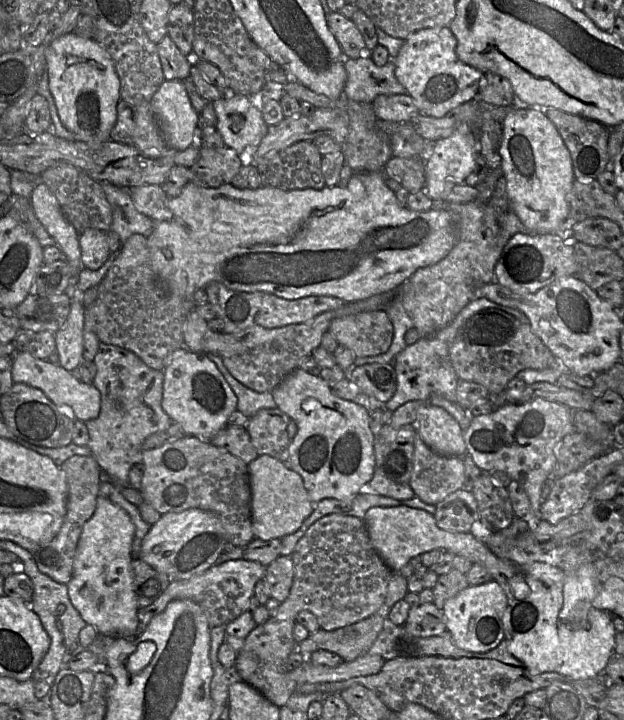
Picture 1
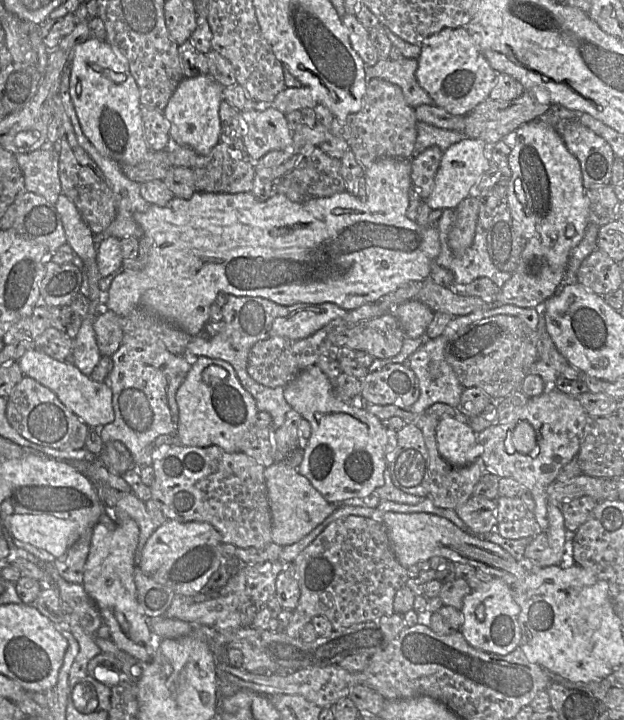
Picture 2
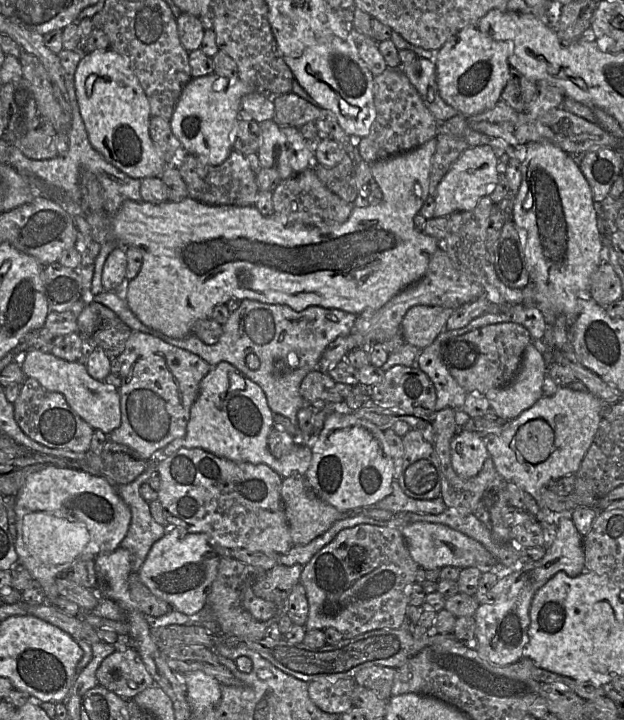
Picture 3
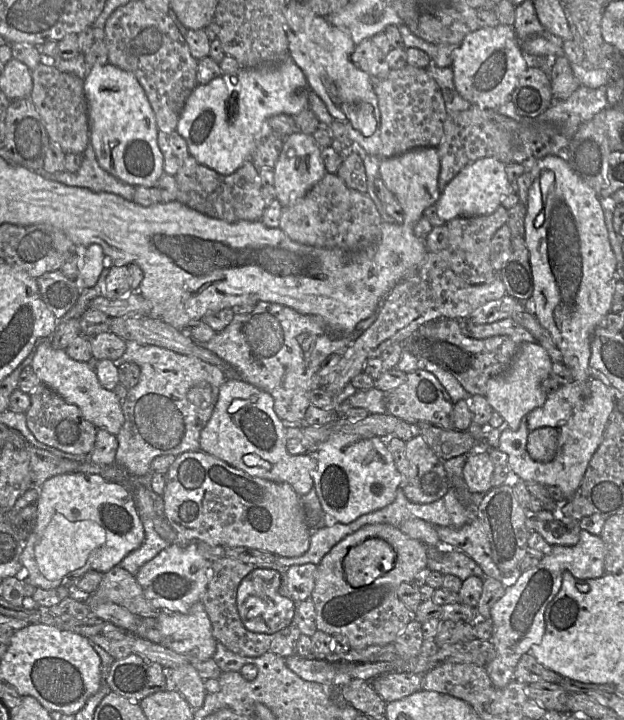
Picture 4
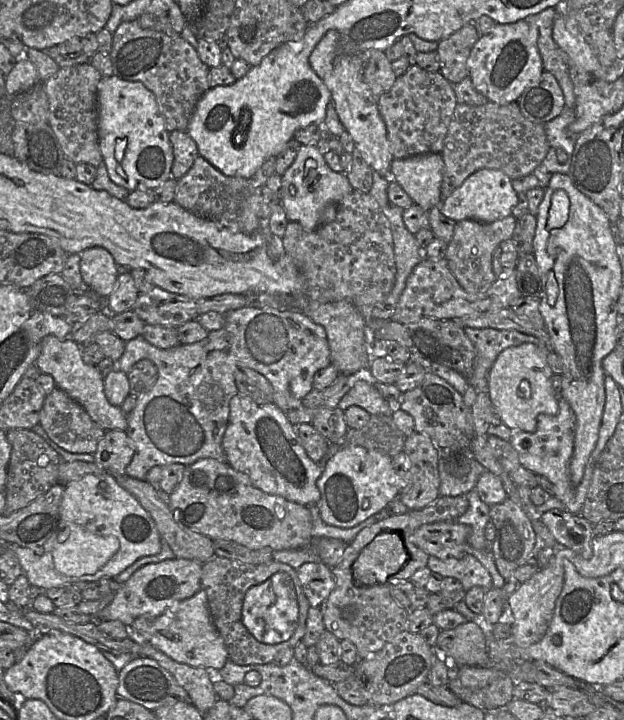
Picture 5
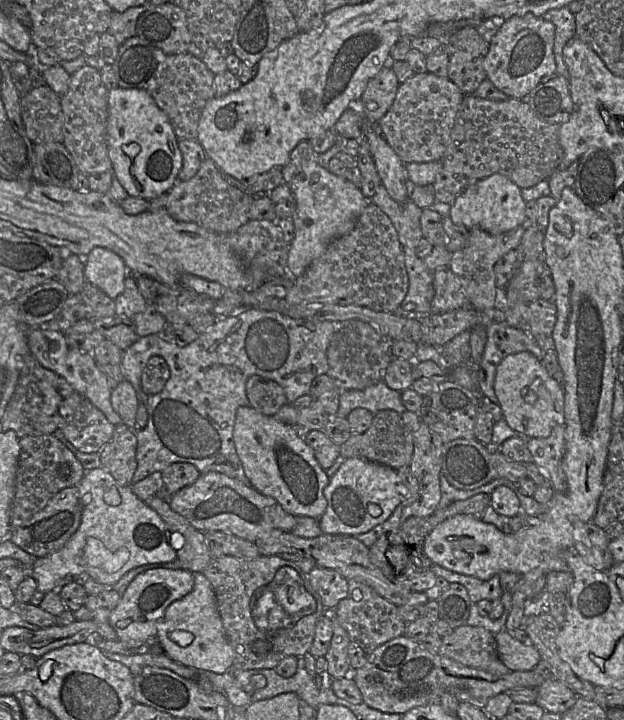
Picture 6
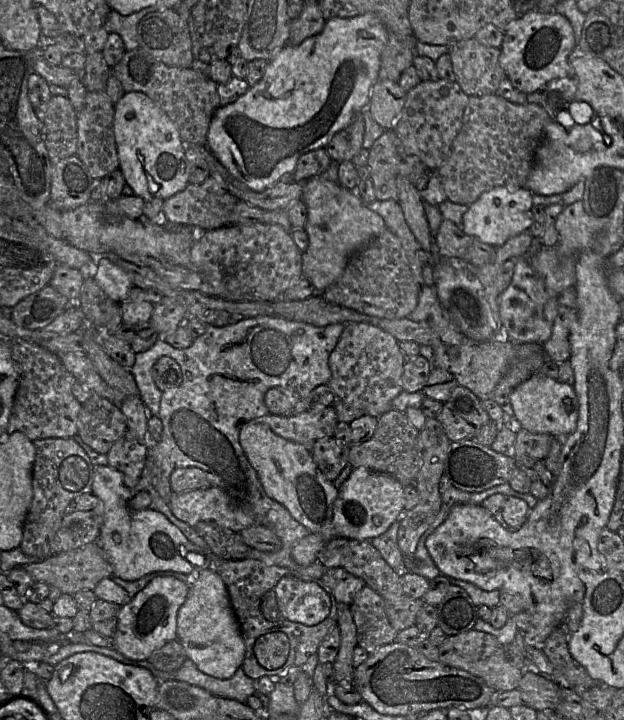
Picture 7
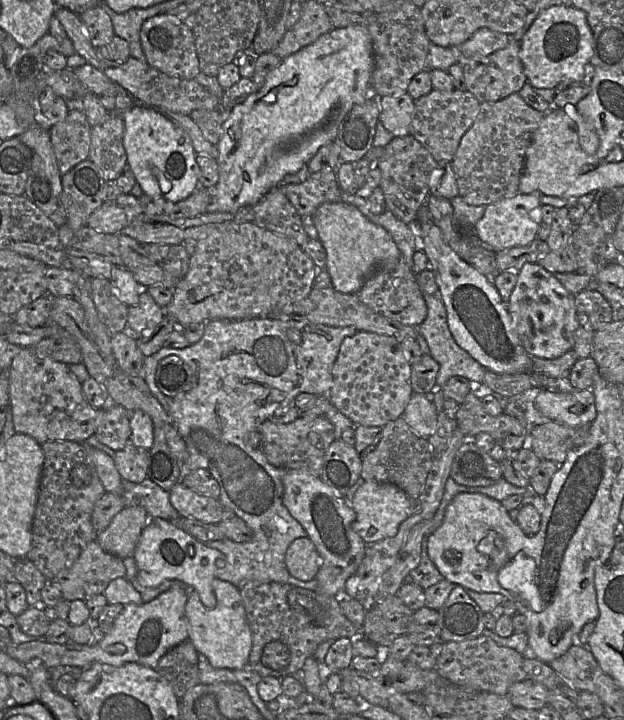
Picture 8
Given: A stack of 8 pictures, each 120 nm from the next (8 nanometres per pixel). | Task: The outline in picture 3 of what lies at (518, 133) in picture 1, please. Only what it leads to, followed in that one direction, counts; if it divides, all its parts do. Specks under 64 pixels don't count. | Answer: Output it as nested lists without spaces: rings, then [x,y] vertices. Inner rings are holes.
[[[550,143],[526,144],[520,171],[521,183],[515,198],[513,221],[523,238],[527,270],[535,287],[534,305],[542,311],[548,324],[556,316],[564,316],[568,331],[569,325],[581,310],[582,301],[590,298],[588,292],[591,276],[603,262],[602,240],[592,191],[575,158]]]

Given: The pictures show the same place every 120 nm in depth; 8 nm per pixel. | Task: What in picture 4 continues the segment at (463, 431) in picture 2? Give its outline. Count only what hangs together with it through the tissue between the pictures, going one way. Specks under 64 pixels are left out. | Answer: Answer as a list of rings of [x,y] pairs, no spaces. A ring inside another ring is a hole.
[[[471,450],[466,455],[463,479],[468,491],[477,496],[484,496],[492,486],[494,465],[487,450]]]

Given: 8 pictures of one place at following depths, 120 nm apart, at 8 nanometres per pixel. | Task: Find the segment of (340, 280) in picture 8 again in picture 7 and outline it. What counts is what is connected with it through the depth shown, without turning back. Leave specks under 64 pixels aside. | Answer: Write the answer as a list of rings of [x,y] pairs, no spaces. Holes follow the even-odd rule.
[[[325,175],[312,177],[303,184],[302,201],[307,207],[307,222],[304,230],[309,240],[309,245],[302,254],[303,278],[321,293],[340,278],[349,258],[387,227],[384,219],[367,208],[360,198],[338,182],[329,180]]]

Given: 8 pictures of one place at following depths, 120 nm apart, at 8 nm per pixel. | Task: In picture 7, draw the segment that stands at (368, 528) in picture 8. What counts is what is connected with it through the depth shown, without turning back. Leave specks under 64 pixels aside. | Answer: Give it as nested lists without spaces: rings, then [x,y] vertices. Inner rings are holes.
[[[355,468],[341,485],[334,503],[333,525],[337,537],[371,541],[383,533],[405,512],[404,486],[394,477]]]

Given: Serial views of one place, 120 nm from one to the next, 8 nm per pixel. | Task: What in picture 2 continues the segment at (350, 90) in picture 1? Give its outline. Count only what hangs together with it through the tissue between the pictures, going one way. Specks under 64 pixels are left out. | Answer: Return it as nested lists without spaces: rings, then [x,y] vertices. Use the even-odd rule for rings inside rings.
[[[403,57],[400,60],[379,59],[373,66],[366,65],[368,80],[379,78],[401,88],[405,101],[415,108],[423,104],[433,104],[432,98],[419,85],[416,79],[418,61],[414,58]]]

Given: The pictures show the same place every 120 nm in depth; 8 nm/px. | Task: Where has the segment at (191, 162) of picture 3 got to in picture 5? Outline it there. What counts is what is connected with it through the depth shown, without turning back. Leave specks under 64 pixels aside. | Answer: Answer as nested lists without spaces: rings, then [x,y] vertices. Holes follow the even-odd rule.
[[[198,155],[190,170],[178,179],[174,201],[193,214],[233,232],[254,233],[259,231],[263,223],[259,218],[260,195],[261,188],[255,186],[251,179],[224,175],[204,157]]]

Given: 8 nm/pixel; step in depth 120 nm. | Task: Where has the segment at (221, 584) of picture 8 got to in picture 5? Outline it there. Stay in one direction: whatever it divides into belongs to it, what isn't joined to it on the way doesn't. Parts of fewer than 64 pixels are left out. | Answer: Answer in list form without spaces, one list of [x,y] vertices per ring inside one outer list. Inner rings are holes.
[[[203,588],[156,617],[138,617],[130,626],[151,644],[177,662],[193,667],[220,670],[229,660],[224,640],[210,614],[207,594]]]

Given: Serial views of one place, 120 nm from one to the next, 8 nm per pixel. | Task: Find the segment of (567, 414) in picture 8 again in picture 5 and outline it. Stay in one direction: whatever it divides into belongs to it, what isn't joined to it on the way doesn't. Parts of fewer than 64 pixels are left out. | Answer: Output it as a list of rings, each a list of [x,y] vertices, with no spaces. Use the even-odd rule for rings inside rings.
[[[533,343],[509,347],[498,355],[489,372],[487,394],[502,423],[510,429],[535,432],[539,414],[556,416],[559,412],[560,396],[555,394],[552,387],[553,373],[547,362],[547,353],[545,347]]]

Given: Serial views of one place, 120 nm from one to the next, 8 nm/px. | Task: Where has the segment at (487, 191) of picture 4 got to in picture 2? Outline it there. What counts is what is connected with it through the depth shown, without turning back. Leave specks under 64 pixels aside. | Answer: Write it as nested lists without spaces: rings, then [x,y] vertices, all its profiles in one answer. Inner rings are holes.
[[[466,137],[443,152],[434,178],[433,190],[426,199],[432,209],[456,209],[465,198],[472,194],[476,182],[489,169],[489,161],[484,155],[485,145],[486,142],[481,139]]]

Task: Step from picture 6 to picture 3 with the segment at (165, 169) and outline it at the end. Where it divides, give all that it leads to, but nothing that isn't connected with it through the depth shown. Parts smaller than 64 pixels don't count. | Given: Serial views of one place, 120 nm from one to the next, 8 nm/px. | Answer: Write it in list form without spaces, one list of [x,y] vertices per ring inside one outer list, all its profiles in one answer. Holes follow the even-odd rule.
[[[113,49],[85,53],[75,71],[77,101],[92,147],[132,178],[161,177],[168,166],[150,137],[149,100],[127,58]]]

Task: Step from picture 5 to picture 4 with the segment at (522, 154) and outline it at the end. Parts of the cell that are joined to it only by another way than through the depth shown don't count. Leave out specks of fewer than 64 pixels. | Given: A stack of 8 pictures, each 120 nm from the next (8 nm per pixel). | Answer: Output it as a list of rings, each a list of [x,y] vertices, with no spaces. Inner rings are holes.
[[[472,106],[465,111],[453,112],[447,115],[444,122],[443,140],[438,146],[440,172],[438,177],[439,194],[461,169],[468,164],[485,157],[493,157],[505,165],[513,162],[512,149],[514,136],[509,131],[498,127],[491,114],[499,114],[497,109],[481,109]]]

